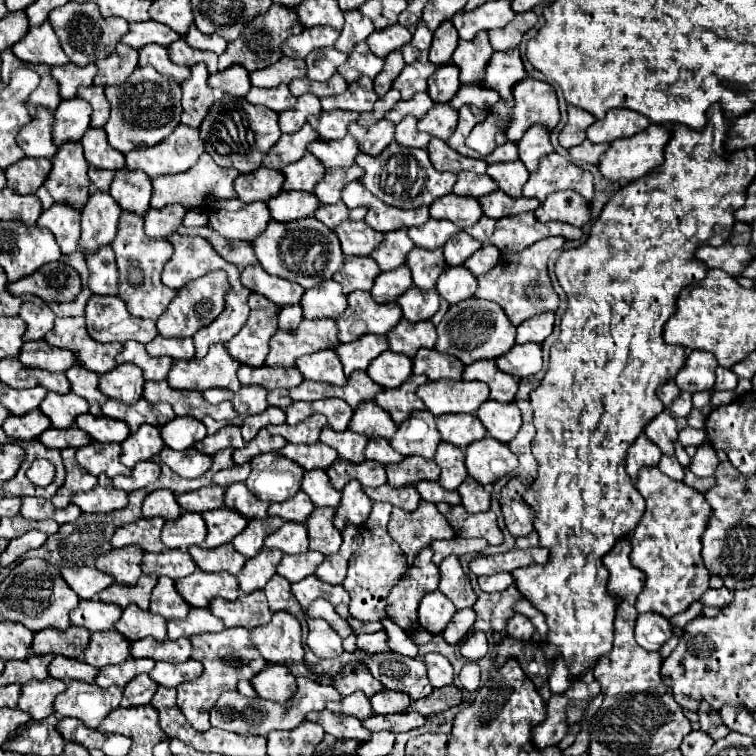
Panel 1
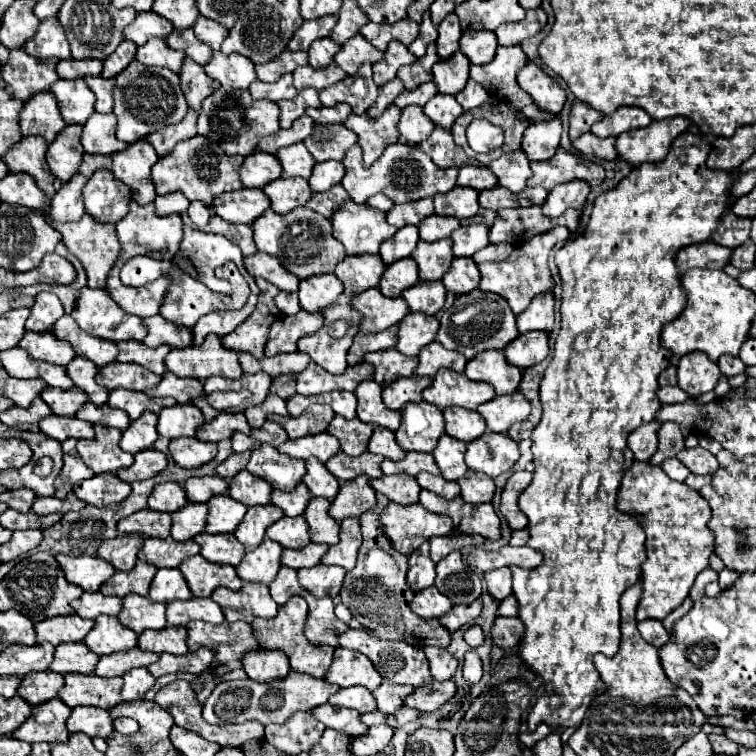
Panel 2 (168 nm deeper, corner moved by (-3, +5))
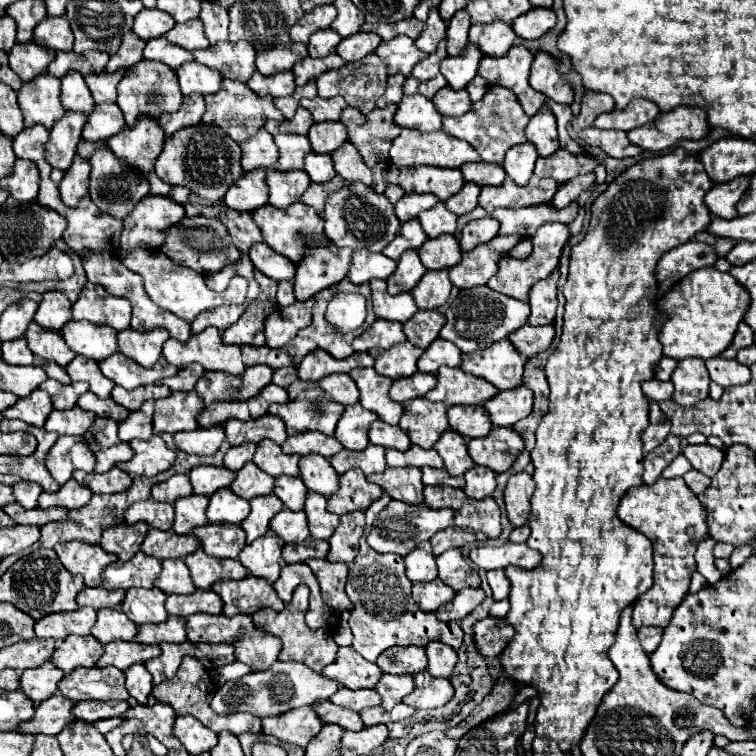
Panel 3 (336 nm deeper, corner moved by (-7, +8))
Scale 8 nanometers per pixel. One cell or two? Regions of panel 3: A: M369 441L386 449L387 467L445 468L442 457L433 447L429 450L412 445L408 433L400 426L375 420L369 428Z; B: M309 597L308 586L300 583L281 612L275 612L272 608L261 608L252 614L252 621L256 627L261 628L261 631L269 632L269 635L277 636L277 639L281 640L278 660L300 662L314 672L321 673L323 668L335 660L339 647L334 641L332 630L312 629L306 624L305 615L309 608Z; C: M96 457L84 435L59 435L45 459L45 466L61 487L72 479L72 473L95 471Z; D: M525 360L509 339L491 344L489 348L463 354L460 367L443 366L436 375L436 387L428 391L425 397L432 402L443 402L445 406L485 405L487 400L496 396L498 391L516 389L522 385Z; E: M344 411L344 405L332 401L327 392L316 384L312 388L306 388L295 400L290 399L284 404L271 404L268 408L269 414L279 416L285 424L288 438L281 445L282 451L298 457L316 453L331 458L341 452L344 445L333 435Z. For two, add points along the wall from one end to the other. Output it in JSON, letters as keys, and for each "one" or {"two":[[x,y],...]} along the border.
{"A":{"two":[[412,445],[404,451],[393,448],[386,449]]},"B":"one","C":"one","D":{"two":[[459,367],[466,372],[486,379],[499,390]]},"E":{"two":[[288,435],[314,430],[332,436]]}}

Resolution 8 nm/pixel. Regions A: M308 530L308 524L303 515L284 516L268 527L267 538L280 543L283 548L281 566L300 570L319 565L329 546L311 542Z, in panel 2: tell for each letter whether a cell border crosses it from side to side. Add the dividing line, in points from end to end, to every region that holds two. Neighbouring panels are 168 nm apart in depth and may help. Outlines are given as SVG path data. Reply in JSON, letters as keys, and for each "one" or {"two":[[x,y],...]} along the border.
{"A":{"two":[[311,542],[299,548],[283,548]]}}

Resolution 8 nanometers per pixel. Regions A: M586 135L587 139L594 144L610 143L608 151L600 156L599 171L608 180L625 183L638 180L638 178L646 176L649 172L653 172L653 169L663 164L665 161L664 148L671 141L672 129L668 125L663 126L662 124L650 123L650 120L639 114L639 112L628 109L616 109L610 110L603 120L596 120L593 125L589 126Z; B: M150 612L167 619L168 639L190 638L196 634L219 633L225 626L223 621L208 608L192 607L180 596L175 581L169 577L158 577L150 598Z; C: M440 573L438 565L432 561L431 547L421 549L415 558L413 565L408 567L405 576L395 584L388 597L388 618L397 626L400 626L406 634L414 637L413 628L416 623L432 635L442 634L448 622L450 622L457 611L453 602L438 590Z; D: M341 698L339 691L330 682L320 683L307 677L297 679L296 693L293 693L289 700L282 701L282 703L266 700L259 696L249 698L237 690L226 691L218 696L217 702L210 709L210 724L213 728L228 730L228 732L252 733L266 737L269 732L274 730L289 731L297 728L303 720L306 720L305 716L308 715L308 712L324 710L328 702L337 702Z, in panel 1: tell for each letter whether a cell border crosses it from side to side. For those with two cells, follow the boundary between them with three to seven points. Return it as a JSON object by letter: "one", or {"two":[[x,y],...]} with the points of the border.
{"A":{"two":[[650,124],[635,134],[614,139],[610,143]]},"B":{"two":[[192,607],[182,617],[170,617],[167,619]]},"C":{"two":[[437,589],[428,591],[418,602],[416,609],[418,622]]},"D":"one"}

